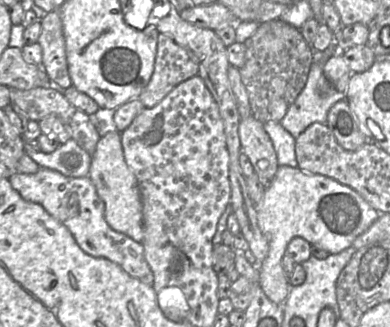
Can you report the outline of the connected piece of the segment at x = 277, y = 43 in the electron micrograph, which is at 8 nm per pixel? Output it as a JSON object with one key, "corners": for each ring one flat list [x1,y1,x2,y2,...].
{"corners":[[281,19,260,23,257,31,244,42,244,45,245,63,239,72,248,93,252,116,264,125,269,121,268,108,273,99,283,99,290,106,304,89,313,63,313,48,305,41,300,29]]}

